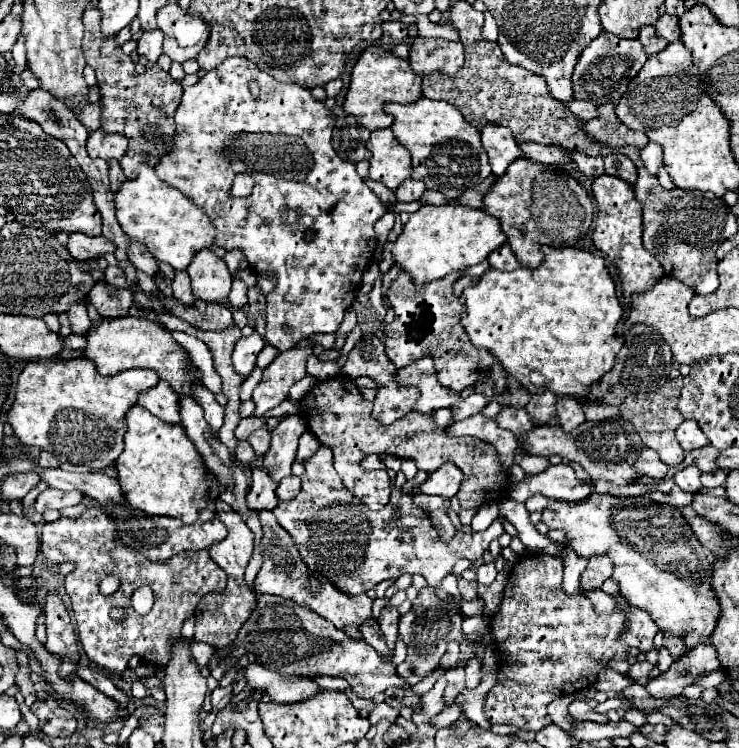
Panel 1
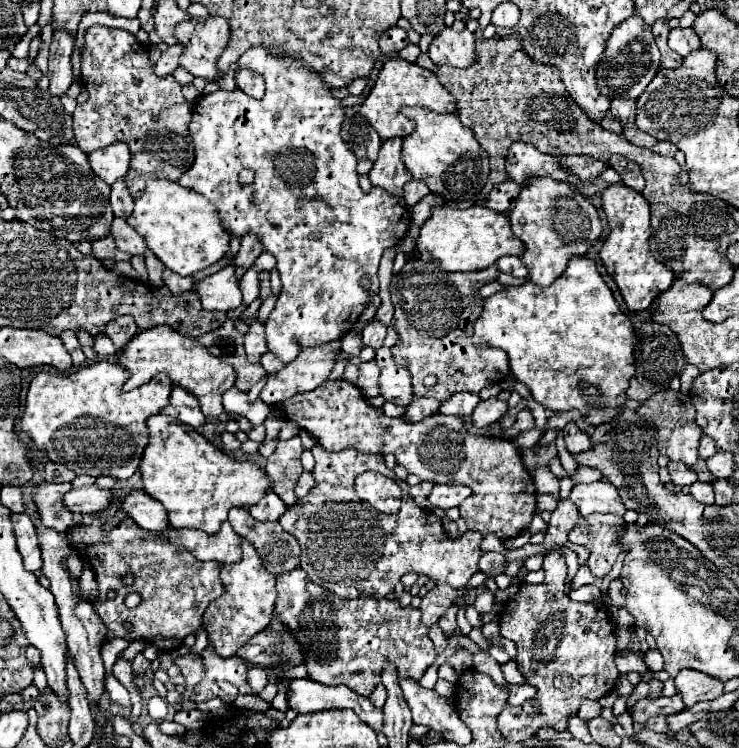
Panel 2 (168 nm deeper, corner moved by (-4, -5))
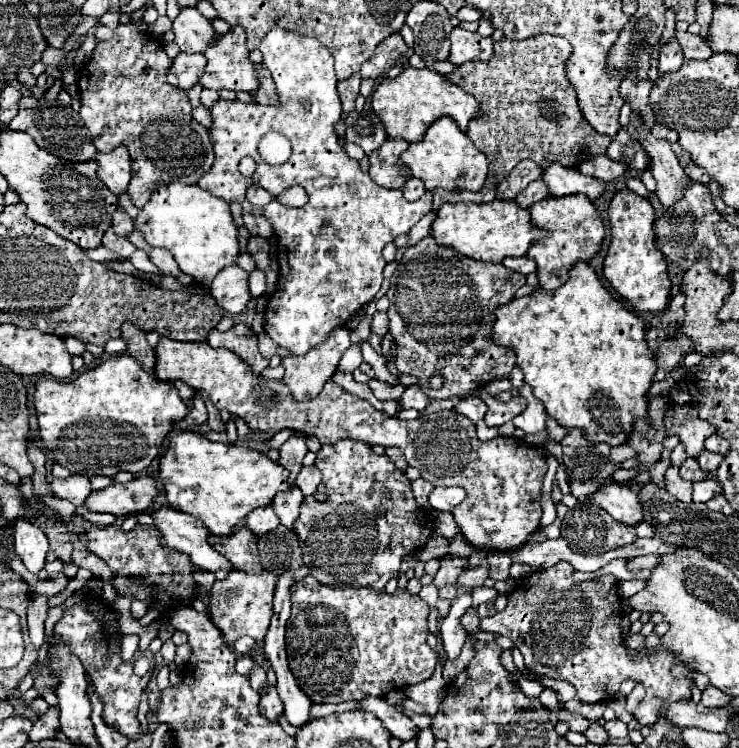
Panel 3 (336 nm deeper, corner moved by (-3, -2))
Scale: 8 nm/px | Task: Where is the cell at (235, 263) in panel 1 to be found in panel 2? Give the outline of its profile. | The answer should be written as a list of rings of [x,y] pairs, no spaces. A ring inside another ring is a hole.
[[[255,234],[241,236],[241,250],[235,256],[235,266],[249,268],[261,252],[263,252],[263,244],[259,244],[259,238]]]

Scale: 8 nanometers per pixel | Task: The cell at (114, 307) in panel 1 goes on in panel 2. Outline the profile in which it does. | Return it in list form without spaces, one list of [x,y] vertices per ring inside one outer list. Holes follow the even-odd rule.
[[[121,316],[121,318],[111,320],[111,322],[107,324],[105,334],[113,340],[115,348],[121,352],[121,350],[125,348],[127,340],[131,340],[131,336],[137,334],[137,324],[135,324],[135,320],[133,320],[131,316]]]

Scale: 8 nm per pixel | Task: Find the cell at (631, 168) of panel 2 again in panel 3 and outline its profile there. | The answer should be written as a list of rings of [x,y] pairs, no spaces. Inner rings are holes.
[[[620,129],[616,133],[616,137],[612,139],[606,155],[610,159],[616,159],[616,161],[622,161],[628,169],[628,173],[640,173],[642,169],[648,167],[648,157],[646,157],[646,151],[638,145],[638,141],[630,139],[626,129]]]

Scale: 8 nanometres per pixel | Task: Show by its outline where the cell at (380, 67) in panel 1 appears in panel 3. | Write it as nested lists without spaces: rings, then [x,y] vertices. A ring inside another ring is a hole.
[[[404,67],[402,73],[394,79],[384,77],[372,95],[372,109],[382,119],[388,137],[400,137],[410,141],[420,141],[424,137],[426,125],[436,121],[442,115],[458,121],[462,131],[468,129],[468,121],[478,115],[478,101],[472,95],[466,95],[458,85],[450,83],[444,75],[430,69]]]

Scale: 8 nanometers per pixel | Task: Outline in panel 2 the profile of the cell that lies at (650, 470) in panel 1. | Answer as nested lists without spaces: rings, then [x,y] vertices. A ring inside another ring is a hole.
[[[669,462],[667,466],[669,474],[671,474],[671,482],[675,486],[691,486],[693,482],[697,482],[697,472],[689,466],[683,466],[679,462]]]

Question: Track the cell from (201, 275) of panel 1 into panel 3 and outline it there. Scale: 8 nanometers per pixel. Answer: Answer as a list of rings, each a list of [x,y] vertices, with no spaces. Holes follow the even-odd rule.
[[[238,265],[222,269],[222,273],[218,273],[218,277],[214,277],[214,281],[210,283],[210,295],[226,313],[240,313],[250,301],[248,273]]]

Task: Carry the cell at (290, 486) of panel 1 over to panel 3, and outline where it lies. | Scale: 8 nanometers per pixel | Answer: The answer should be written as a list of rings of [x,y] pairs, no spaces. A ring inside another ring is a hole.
[[[312,465],[312,467],[304,467],[298,477],[296,477],[296,485],[300,487],[300,491],[304,493],[304,497],[310,497],[316,493],[316,487],[322,481],[322,473]]]

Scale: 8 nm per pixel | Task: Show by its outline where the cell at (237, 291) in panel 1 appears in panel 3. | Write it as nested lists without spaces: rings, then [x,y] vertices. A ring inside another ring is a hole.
[[[252,271],[250,273],[250,281],[248,281],[248,287],[250,287],[250,295],[256,299],[260,297],[264,291],[266,291],[266,279],[264,279],[264,273],[262,271]]]

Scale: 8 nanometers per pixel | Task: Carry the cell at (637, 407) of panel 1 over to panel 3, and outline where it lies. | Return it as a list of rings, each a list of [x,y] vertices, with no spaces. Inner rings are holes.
[[[670,403],[664,417],[666,435],[678,435],[680,443],[686,447],[688,457],[696,459],[702,449],[706,437],[710,437],[716,429],[708,421],[698,419],[698,413],[694,413],[692,405],[676,405]]]

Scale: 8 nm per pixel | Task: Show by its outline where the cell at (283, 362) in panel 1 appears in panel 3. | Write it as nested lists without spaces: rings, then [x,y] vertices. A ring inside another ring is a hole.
[[[342,325],[342,327],[334,329],[334,331],[330,333],[330,337],[328,337],[322,345],[310,349],[306,355],[302,355],[302,357],[292,357],[292,355],[284,357],[284,359],[282,359],[282,365],[284,365],[286,371],[284,371],[282,383],[290,389],[294,401],[314,399],[314,397],[320,393],[324,381],[334,375],[340,357],[342,357],[342,353],[344,353],[348,347],[350,347],[350,329],[348,329],[346,325]]]

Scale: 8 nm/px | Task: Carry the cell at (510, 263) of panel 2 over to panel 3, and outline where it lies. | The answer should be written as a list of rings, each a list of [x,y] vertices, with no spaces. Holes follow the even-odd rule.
[[[506,257],[506,259],[502,261],[502,265],[508,267],[510,271],[518,271],[518,273],[522,273],[522,275],[528,275],[528,273],[534,273],[534,271],[536,271],[534,261],[530,261],[528,257],[516,257],[516,259]]]

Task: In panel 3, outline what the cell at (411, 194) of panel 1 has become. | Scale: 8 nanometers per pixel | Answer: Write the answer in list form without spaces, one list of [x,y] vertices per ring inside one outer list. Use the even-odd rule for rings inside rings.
[[[410,177],[410,179],[404,183],[402,191],[404,191],[404,197],[406,197],[408,201],[416,201],[416,199],[420,199],[420,197],[426,193],[426,187],[422,185],[420,179]]]

